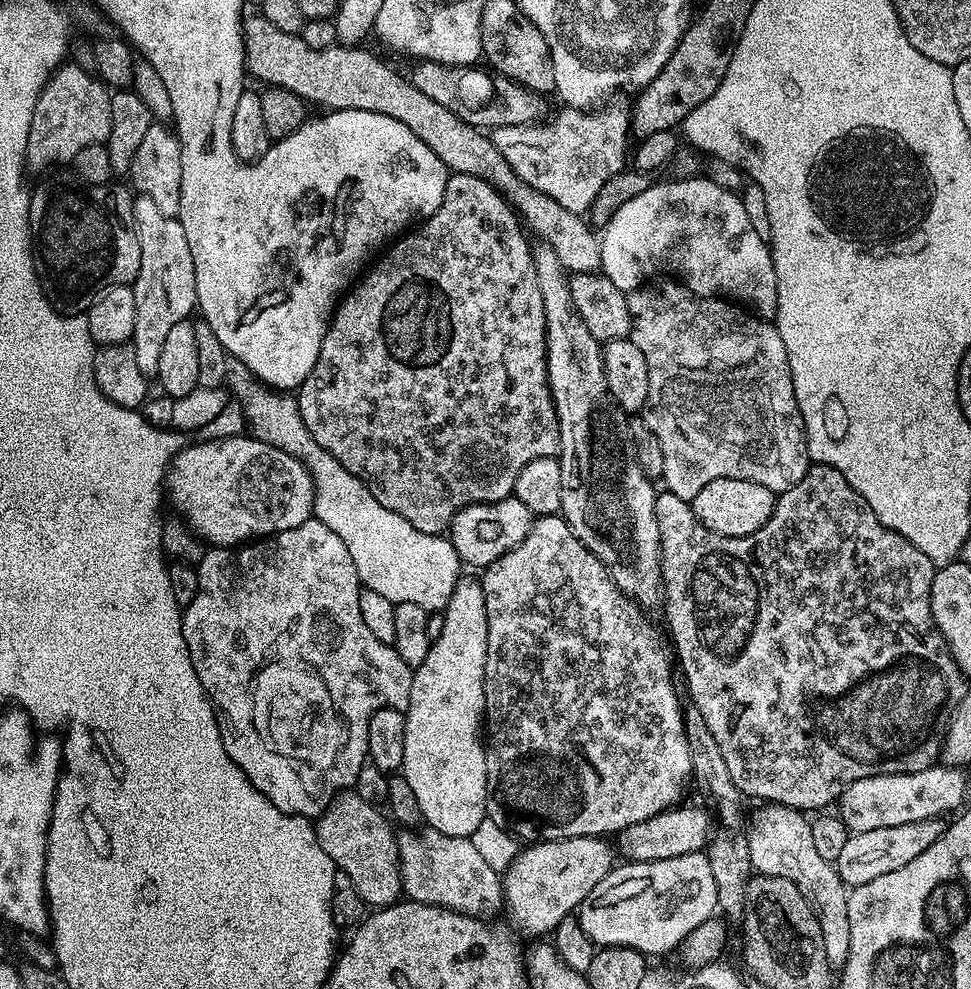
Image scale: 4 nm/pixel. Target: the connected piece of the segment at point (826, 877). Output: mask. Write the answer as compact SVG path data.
M769 802L760 806L752 820L752 830L748 830L746 834L750 862L759 875L781 876L794 882L794 886L802 890L802 894L816 911L828 964L833 970L839 970L850 954L849 889L840 881L835 863L818 855L810 834L811 825L811 819L799 808Z

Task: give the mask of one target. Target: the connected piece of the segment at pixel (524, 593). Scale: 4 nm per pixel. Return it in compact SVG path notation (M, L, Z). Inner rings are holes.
M563 515L555 516L538 516L533 519L532 528L526 534L526 538L522 538L522 542L518 542L518 546L514 546L514 550L510 550L506 554L502 554L502 558L498 558L487 568L483 569L482 579L480 580L482 590L486 594L486 626L488 627L488 637L486 638L486 674L484 675L484 718L483 727L486 729L486 786L488 787L488 797L486 798L486 806L489 810L495 808L513 808L516 812L529 812L532 816L556 816L552 820L552 828L557 837L566 836L599 836L607 837L607 832L618 834L623 828L634 826L638 822L642 822L646 818L650 818L659 812L667 812L669 808L681 803L680 795L684 792L684 783L689 782L692 773L690 742L686 738L686 730L684 729L684 708L680 704L680 696L676 693L676 688L672 685L672 664L674 668L674 660L670 655L669 649L660 645L660 636L652 628L644 625L645 613L642 611L641 605L635 600L631 600L628 595L623 592L612 580L612 576L608 572L608 568L596 557L591 550L574 534L574 530L570 530L570 526L564 521Z

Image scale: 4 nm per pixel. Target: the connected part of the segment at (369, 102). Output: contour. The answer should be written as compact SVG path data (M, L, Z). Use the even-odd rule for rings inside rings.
M255 14L243 21L244 67L249 77L257 76L261 85L285 88L298 94L311 105L321 104L321 109L370 110L374 114L386 114L386 118L398 118L402 126L414 130L438 158L446 165L449 173L474 174L478 178L496 185L508 202L519 213L521 219L533 233L537 232L543 243L549 244L558 254L558 262L572 274L599 273L601 271L600 236L590 227L581 213L558 206L554 198L534 190L514 174L510 162L502 158L498 146L494 146L487 131L462 122L446 106L438 106L434 98L426 98L422 90L413 86L407 75L395 72L383 64L364 46L337 46L326 50L310 50L306 42L295 32L283 32L263 14Z

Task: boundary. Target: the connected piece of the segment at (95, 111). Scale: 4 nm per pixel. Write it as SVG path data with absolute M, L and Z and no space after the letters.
M65 62L49 75L44 83L43 90L40 91L38 102L32 110L32 121L30 122L29 145L40 152L41 156L33 155L30 160L30 168L40 172L43 168L48 168L51 164L67 165L78 154L78 150L83 150L86 146L95 144L107 144L110 138L110 102L112 92L103 80L97 78L87 67L79 68L76 64Z

